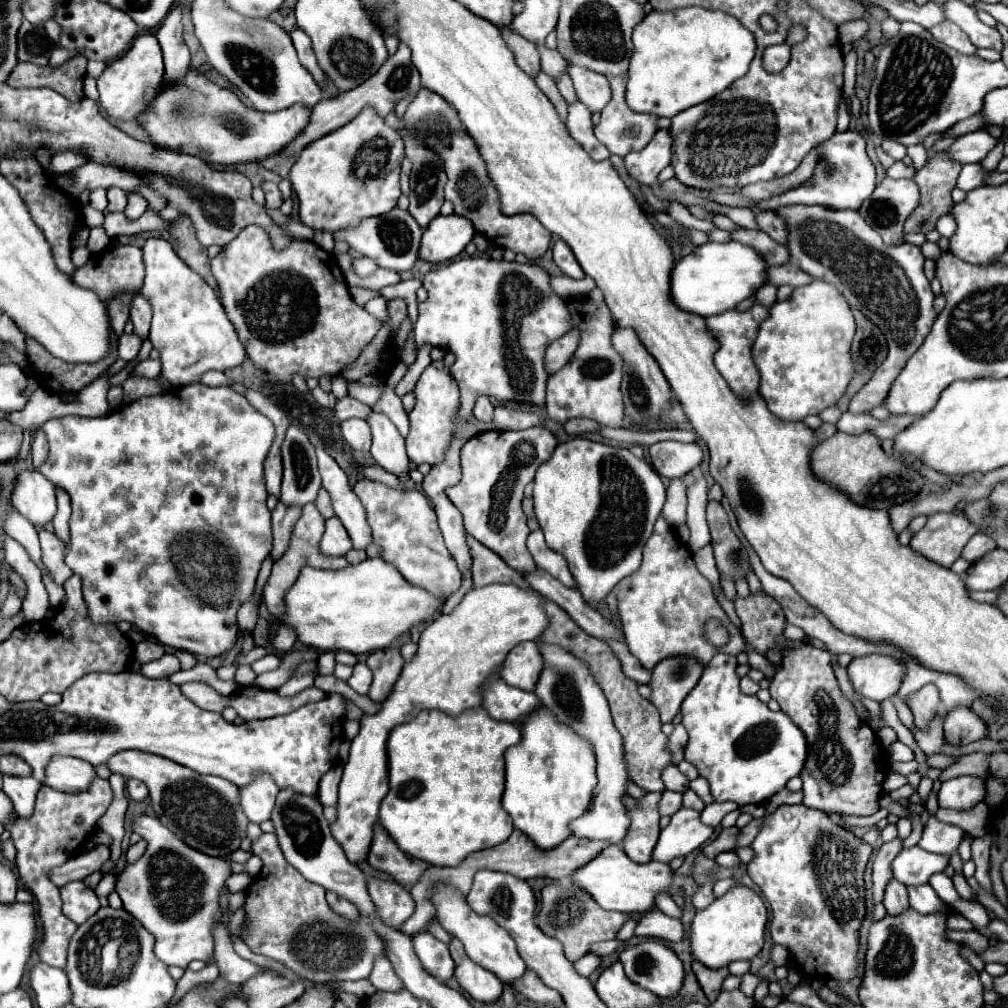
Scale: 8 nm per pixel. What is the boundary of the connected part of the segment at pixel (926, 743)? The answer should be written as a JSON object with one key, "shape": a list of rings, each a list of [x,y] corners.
{"shape":[[[941,713],[941,717],[937,717],[935,721],[931,721],[927,733],[921,731],[921,729],[915,729],[915,733],[913,733],[917,743],[919,743],[919,747],[929,757],[937,755],[937,753],[943,753],[943,743],[945,743],[943,741],[943,727],[941,727],[943,719],[945,719],[945,713]]]}

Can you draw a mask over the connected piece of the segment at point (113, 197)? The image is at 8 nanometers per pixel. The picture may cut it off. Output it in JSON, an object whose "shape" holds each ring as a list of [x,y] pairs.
{"shape":[[[107,189],[109,207],[107,211],[123,211],[127,205],[127,193],[123,189]]]}

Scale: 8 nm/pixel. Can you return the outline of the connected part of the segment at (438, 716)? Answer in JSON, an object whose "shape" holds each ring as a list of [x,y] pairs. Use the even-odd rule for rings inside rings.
{"shape":[[[483,707],[467,709],[459,717],[443,711],[423,711],[413,721],[397,725],[387,741],[389,793],[381,801],[379,821],[405,853],[437,867],[455,867],[469,853],[507,841],[513,833],[513,823],[501,807],[505,783],[503,753],[519,741],[519,727],[487,717]]]}

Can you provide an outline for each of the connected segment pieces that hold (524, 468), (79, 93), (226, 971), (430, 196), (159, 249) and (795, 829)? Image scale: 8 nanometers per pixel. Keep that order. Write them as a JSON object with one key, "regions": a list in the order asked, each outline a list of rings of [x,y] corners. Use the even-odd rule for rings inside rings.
{"regions":[[[[529,427],[525,431],[483,431],[469,439],[461,449],[463,477],[455,487],[447,489],[447,497],[461,511],[463,525],[471,537],[495,551],[511,569],[521,575],[537,571],[527,551],[527,519],[521,509],[523,489],[533,481],[537,467],[551,457],[557,441],[545,427]]],[[[83,55],[73,57],[71,61],[59,67],[39,67],[31,63],[17,63],[17,67],[7,77],[11,87],[49,87],[69,101],[83,99],[83,77],[85,77],[87,59]]],[[[219,925],[215,931],[215,959],[219,967],[219,979],[227,981],[229,985],[243,985],[253,975],[261,973],[261,967],[257,967],[251,961],[241,959],[231,945],[231,937],[223,925]]],[[[391,111],[387,117],[385,117],[385,123],[395,127],[395,131],[399,131],[399,135],[403,137],[405,141],[405,151],[407,151],[407,157],[411,157],[413,161],[413,169],[411,169],[411,191],[409,191],[409,213],[411,217],[425,229],[437,215],[439,215],[439,209],[443,205],[443,187],[445,187],[445,171],[443,171],[443,163],[437,155],[433,155],[423,143],[415,141],[413,133],[407,131],[405,127],[401,127],[403,123],[395,117],[395,111]]],[[[161,237],[145,241],[143,261],[145,283],[141,287],[141,295],[145,295],[153,305],[149,341],[161,355],[163,377],[175,387],[183,387],[195,383],[205,371],[225,371],[241,365],[247,357],[245,349],[235,333],[235,327],[227,319],[223,305],[203,277],[191,271]]],[[[781,805],[767,817],[767,825],[755,837],[751,849],[755,851],[755,857],[747,865],[747,871],[771,905],[773,917],[769,929],[773,943],[787,947],[793,965],[809,981],[823,977],[837,981],[855,979],[859,971],[859,927],[865,917],[863,873],[873,847],[845,827],[837,825],[819,809],[805,805]]]]}

